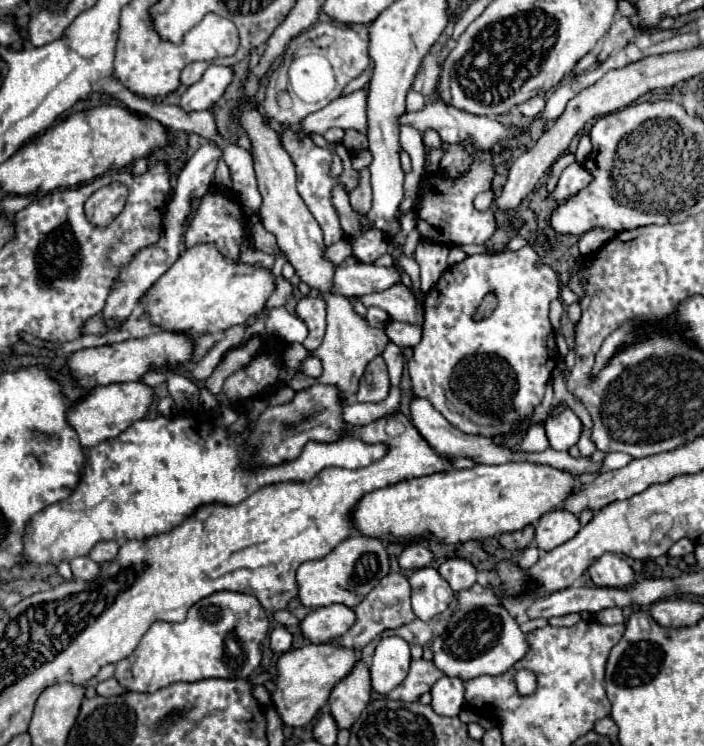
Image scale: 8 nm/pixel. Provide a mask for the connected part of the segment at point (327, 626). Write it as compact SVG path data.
M331 604L311 610L299 624L301 634L311 644L323 644L343 636L355 620L355 612L343 604Z

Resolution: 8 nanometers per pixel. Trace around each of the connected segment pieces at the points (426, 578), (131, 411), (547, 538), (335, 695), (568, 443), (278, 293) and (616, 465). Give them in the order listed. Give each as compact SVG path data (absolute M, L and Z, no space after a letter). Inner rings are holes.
M427 566L413 570L407 580L411 584L413 612L421 620L431 620L433 616L441 614L455 596L449 582L437 572L437 568Z
M127 382L127 384L109 384L109 386L97 386L81 398L75 406L67 410L67 422L77 432L79 444L83 448L91 448L101 444L101 440L113 438L121 434L121 428L127 428L133 420L139 420L147 414L153 400L153 388L141 384L141 382Z
M553 510L539 518L535 526L537 548L549 552L579 532L579 520L567 510Z
M359 662L357 668L349 676L345 676L345 680L341 680L329 694L327 706L337 722L337 728L351 728L365 710L365 706L369 704L369 698L371 698L369 670L363 662Z
M563 408L557 414L551 414L545 422L547 440L555 450L569 450L577 444L581 436L581 420L573 414L573 410Z
M273 248L273 254L275 254L275 266L273 266L271 272L273 272L273 276L275 276L275 290L273 290L273 294L269 296L269 300L267 300L267 306L269 306L269 308L283 306L283 304L293 296L293 284L291 284L289 280L285 280L283 274L281 274L281 268L283 268L285 260L277 254L277 248Z
M609 452L607 458L603 460L603 468L599 472L609 472L609 470L619 470L627 466L633 458L629 454L619 454L619 452Z

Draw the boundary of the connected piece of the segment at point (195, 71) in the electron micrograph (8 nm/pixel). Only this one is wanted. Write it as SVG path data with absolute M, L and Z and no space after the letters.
M193 62L193 64L189 64L189 66L183 70L183 84L185 84L185 86L191 86L191 84L199 82L207 66L209 66L207 62Z

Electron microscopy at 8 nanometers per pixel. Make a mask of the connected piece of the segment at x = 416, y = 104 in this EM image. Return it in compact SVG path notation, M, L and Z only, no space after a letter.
M409 90L406 96L406 111L407 112L418 112L425 107L426 99L425 97L415 92L414 90Z

